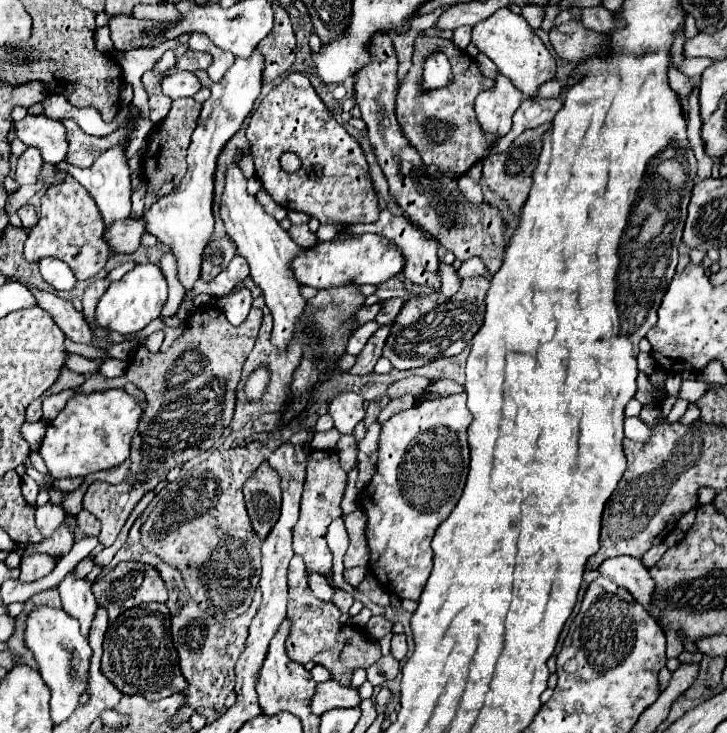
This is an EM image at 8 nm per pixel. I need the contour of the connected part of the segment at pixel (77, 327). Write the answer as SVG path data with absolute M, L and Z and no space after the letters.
M17 280L17 282L25 284L33 292L33 296L37 300L37 306L51 314L51 318L57 322L57 326L63 330L63 334L69 340L81 342L81 344L91 344L93 332L91 332L89 324L85 322L83 314L77 312L69 300L63 300L63 298L51 294L51 292L43 292L43 290L39 290L37 286L33 286L25 280Z

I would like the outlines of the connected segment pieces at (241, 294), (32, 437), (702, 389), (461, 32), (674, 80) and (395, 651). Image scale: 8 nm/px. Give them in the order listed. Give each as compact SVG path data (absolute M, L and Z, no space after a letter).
M241 288L241 290L235 290L231 294L225 294L221 298L213 298L215 300L215 306L219 310L223 310L223 314L227 316L227 320L235 326L243 324L249 310L251 310L251 292L247 288Z
M25 422L21 426L21 436L29 444L31 450L37 450L37 446L41 444L41 440L45 436L45 424L43 422Z
M683 380L680 389L680 397L687 400L689 403L697 401L704 395L711 385L700 380Z
M461 26L455 30L453 42L457 44L457 48L461 48L461 50L467 48L467 44L471 42L471 30L473 30L473 26Z
M669 68L669 72L667 72L667 82L669 82L671 90L679 96L683 116L687 118L687 116L689 116L689 102L687 102L687 98L689 98L689 94L693 92L693 88L697 88L697 82L691 80L691 78L687 78L687 76L683 76L683 74L681 74L679 70L675 70L675 68Z
M397 634L391 640L391 656L395 656L397 660L403 660L407 654L407 642L405 642L405 634Z

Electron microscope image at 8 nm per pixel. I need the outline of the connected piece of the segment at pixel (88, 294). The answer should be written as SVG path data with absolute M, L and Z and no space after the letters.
M101 278L101 280L95 280L83 294L83 314L87 318L93 318L95 314L95 304L99 302L99 298L105 294L105 290L109 288L109 278Z

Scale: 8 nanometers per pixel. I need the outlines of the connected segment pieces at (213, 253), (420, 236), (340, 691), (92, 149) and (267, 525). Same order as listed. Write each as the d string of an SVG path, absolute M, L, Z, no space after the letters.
M219 238L219 240L213 240L205 246L205 252L203 252L203 264L201 264L201 280L209 282L213 280L219 272L223 272L231 258L235 256L235 244L233 240L229 238Z
M383 210L379 214L377 222L373 222L373 224L355 224L355 226L351 226L349 232L351 234L371 232L371 234L379 234L383 238L393 240L397 244L397 248L405 256L405 268L403 268L403 272L409 274L409 282L419 284L419 286L427 286L431 290L439 290L441 288L441 278L439 278L439 264L441 262L439 262L439 256L437 256L439 244L435 240L429 240L417 226L413 226L411 222L407 222L403 216L395 216L391 210Z
M327 680L317 684L311 708L313 708L313 714L321 716L323 712L333 708L355 708L359 704L361 704L361 698L355 688L337 684L337 680Z
M131 106L131 116L129 116L129 124L127 128L121 128L109 136L97 138L97 136L89 136L85 134L75 120L63 120L63 126L67 128L67 140L69 140L69 152L67 152L67 162L81 166L81 168L89 168L97 156L101 156L107 148L119 144L119 142L127 142L129 140L129 130L133 130L133 124L137 120L139 110L135 106Z
M263 462L255 470L255 474L245 482L243 494L251 526L257 536L265 540L265 536L269 536L275 522L279 520L281 488L277 472L267 462Z

